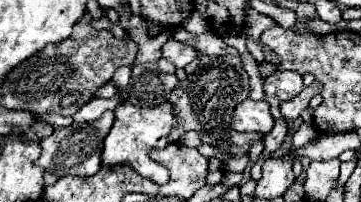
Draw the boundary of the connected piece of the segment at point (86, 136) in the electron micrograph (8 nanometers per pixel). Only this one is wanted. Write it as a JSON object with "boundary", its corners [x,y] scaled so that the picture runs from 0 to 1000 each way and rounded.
{"boundary":[[[288,554],[271,594],[244,604],[244,614],[205,614],[188,634],[155,634],[144,673],[122,683],[111,703],[116,762],[105,782],[105,812],[122,832],[133,861],[155,861],[161,881],[172,871],[222,871],[222,881],[249,881],[260,851],[277,842],[277,762],[283,762],[283,713],[288,683],[299,673],[305,634],[316,604],[310,554]]]}

